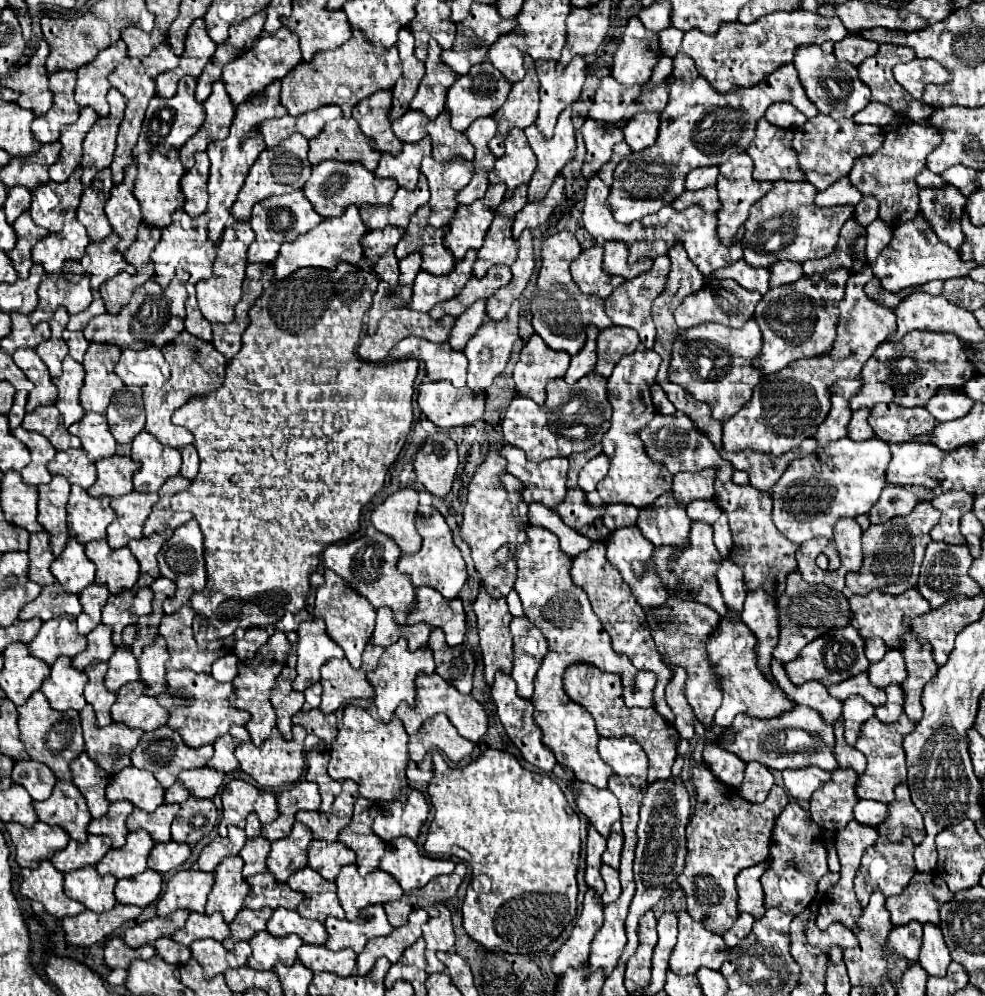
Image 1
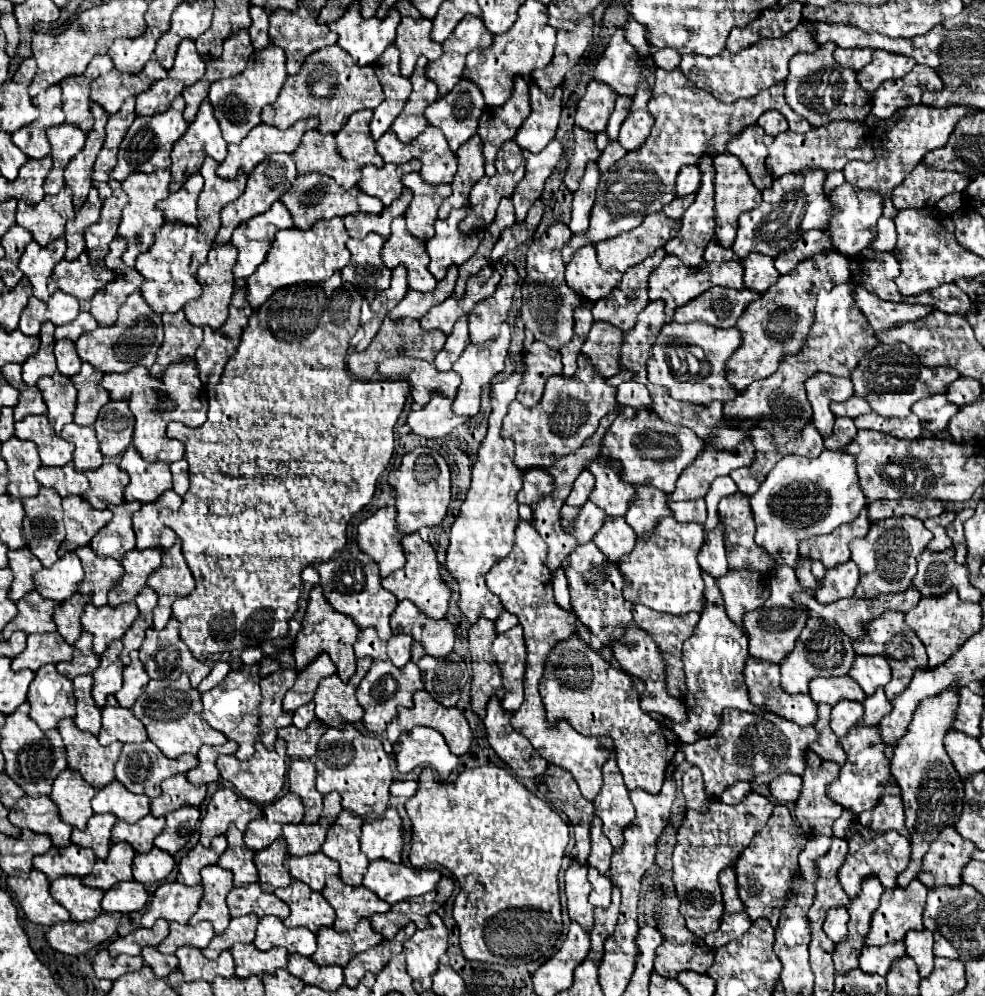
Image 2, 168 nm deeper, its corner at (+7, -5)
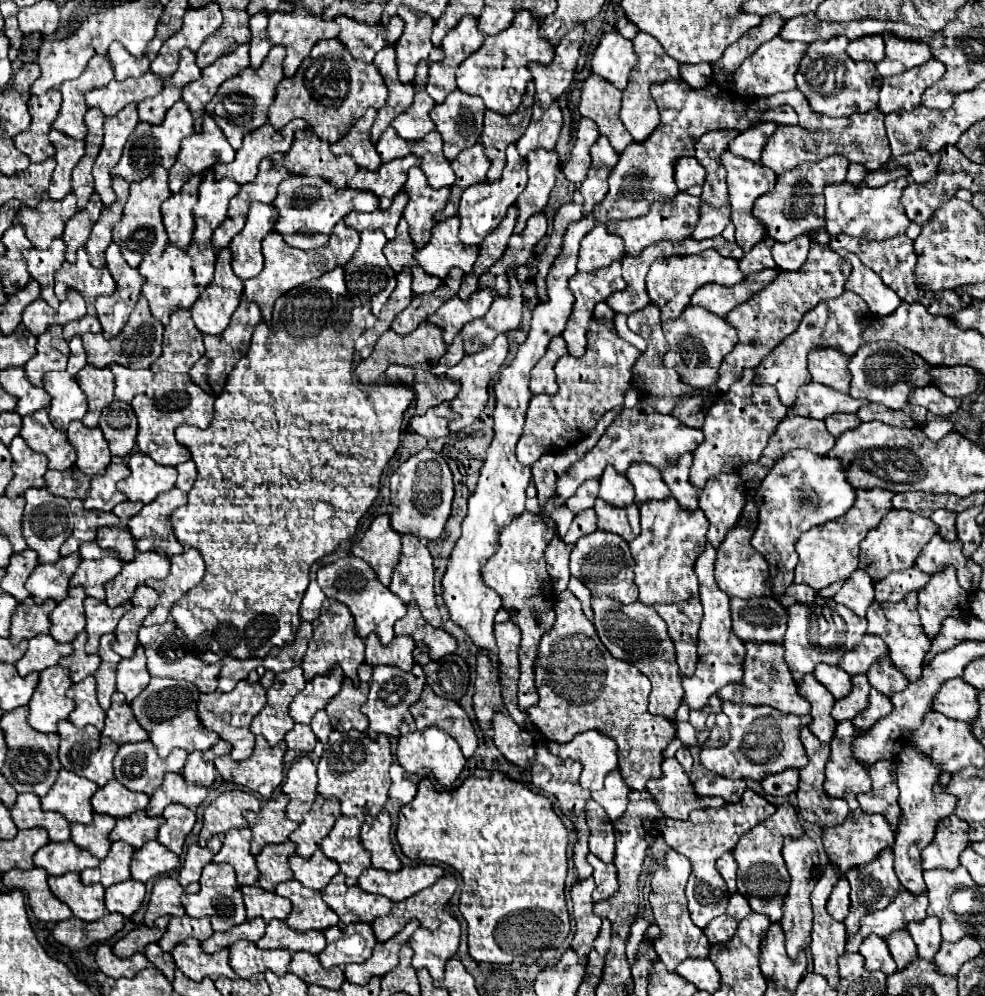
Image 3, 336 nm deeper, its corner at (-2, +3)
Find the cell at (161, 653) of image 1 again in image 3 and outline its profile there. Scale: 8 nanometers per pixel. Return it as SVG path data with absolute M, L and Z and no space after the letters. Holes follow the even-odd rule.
M137 646L135 656L125 658L117 666L117 690L127 696L131 704L135 696L139 696L151 680L151 674L145 668L145 652L143 646Z

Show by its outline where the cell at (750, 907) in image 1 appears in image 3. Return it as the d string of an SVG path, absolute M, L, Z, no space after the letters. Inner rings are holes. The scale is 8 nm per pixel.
M723 854L723 856L717 860L717 870L719 870L719 874L725 878L725 882L727 882L727 886L729 886L729 894L735 894L735 892L737 892L737 886L735 886L737 864L735 864L733 854Z

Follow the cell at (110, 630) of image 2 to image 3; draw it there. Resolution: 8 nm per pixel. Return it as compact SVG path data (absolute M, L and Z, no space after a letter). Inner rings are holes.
M85 598L85 618L87 618L87 634L89 640L85 644L87 654L97 654L99 650L99 640L103 634L113 632L119 624L119 620L133 608L131 602L121 604L119 608L109 608L105 602L95 600L95 598Z

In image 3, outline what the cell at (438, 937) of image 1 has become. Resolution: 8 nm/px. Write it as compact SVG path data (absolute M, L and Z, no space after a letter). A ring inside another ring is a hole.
M441 910L437 918L439 928L427 930L419 926L409 940L409 946L413 948L413 968L427 968L433 980L443 980L445 962L453 958L459 948L459 922L445 910Z

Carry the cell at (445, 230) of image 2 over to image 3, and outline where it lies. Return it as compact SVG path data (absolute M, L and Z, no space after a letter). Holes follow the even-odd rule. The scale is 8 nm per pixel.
M459 216L435 224L431 240L421 250L415 252L419 266L427 274L445 280L453 266L461 268L463 272L471 272L479 248L463 246L457 234L459 234Z

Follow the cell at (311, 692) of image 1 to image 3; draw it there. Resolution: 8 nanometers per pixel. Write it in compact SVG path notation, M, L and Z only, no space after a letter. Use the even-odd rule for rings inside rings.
M319 710L319 712L313 716L311 728L313 728L315 736L317 736L321 742L327 740L327 736L329 736L329 732L331 732L331 724L329 724L329 720L327 720L327 712L325 712L325 710Z

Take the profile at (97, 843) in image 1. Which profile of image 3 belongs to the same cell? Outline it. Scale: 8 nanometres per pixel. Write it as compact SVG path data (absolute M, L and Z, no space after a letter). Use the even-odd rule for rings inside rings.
M49 842L33 856L35 866L45 868L49 876L61 876L65 872L83 872L85 868L97 868L99 858L91 856L91 852L79 848L75 842L55 844Z

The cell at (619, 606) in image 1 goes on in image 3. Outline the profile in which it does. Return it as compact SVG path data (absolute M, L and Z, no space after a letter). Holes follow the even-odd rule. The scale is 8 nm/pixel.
M597 530L589 536L583 536L577 540L573 552L571 552L571 574L579 578L593 596L611 596L619 600L621 604L633 604L637 602L637 584L633 582L635 572L633 572L633 558L629 554L629 546L623 538Z

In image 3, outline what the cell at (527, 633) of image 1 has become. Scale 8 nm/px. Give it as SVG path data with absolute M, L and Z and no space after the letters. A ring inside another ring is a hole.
M513 622L495 624L495 638L499 646L499 664L503 678L503 702L509 716L525 726L525 716L517 708L517 684L519 684L519 644L521 632Z

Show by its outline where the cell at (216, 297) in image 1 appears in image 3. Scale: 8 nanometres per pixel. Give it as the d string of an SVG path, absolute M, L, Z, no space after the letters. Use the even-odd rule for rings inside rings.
M221 248L215 262L215 278L203 288L199 300L191 306L195 326L203 334L221 334L243 294L243 280L231 272L231 248Z

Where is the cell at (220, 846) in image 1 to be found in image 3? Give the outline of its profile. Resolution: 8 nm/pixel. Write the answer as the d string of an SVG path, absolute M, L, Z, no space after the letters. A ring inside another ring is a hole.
M191 844L187 848L185 860L183 860L183 868L179 870L179 882L183 886L191 884L191 882L199 882L201 878L201 870L207 862L211 862L213 852L209 846L199 846L199 844Z

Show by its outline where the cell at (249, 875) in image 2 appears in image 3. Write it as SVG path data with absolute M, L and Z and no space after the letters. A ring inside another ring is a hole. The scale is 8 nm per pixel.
M249 828L227 832L227 836L223 836L223 848L213 856L213 862L217 864L227 862L235 868L237 882L241 886L253 886L257 884L257 878L259 878L255 858L249 852L249 840L251 840Z

